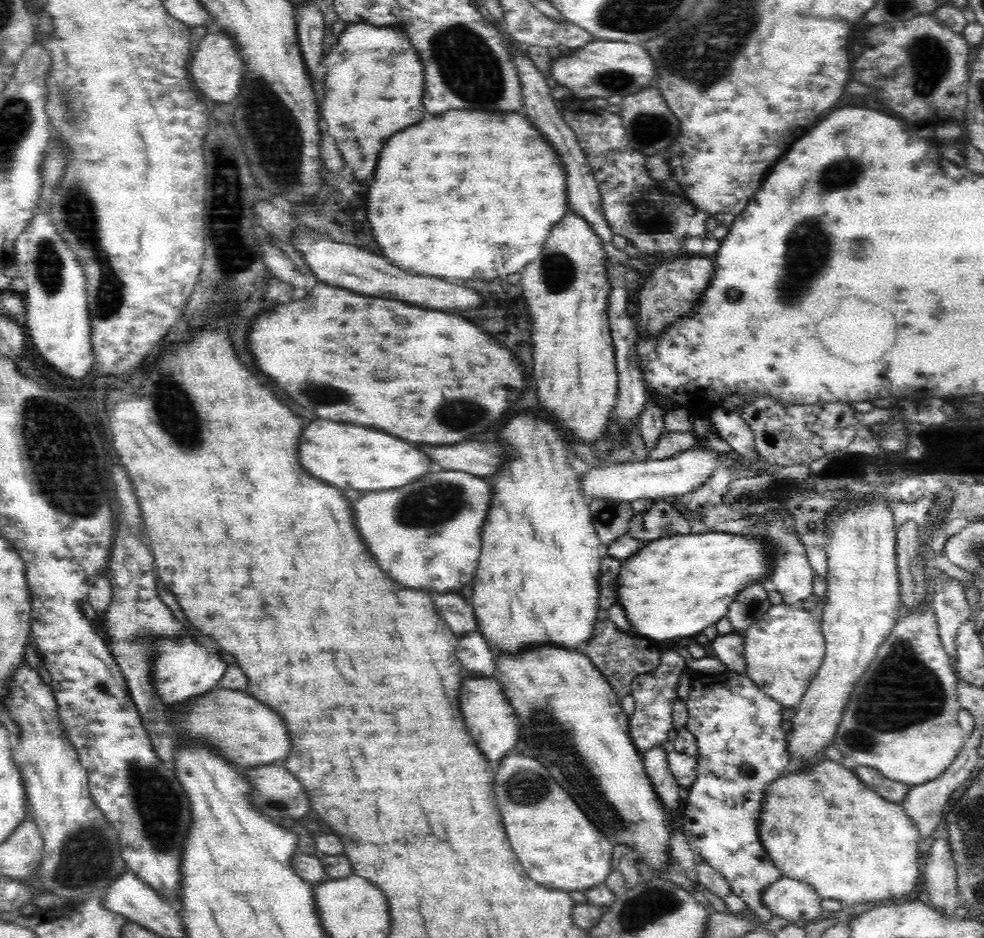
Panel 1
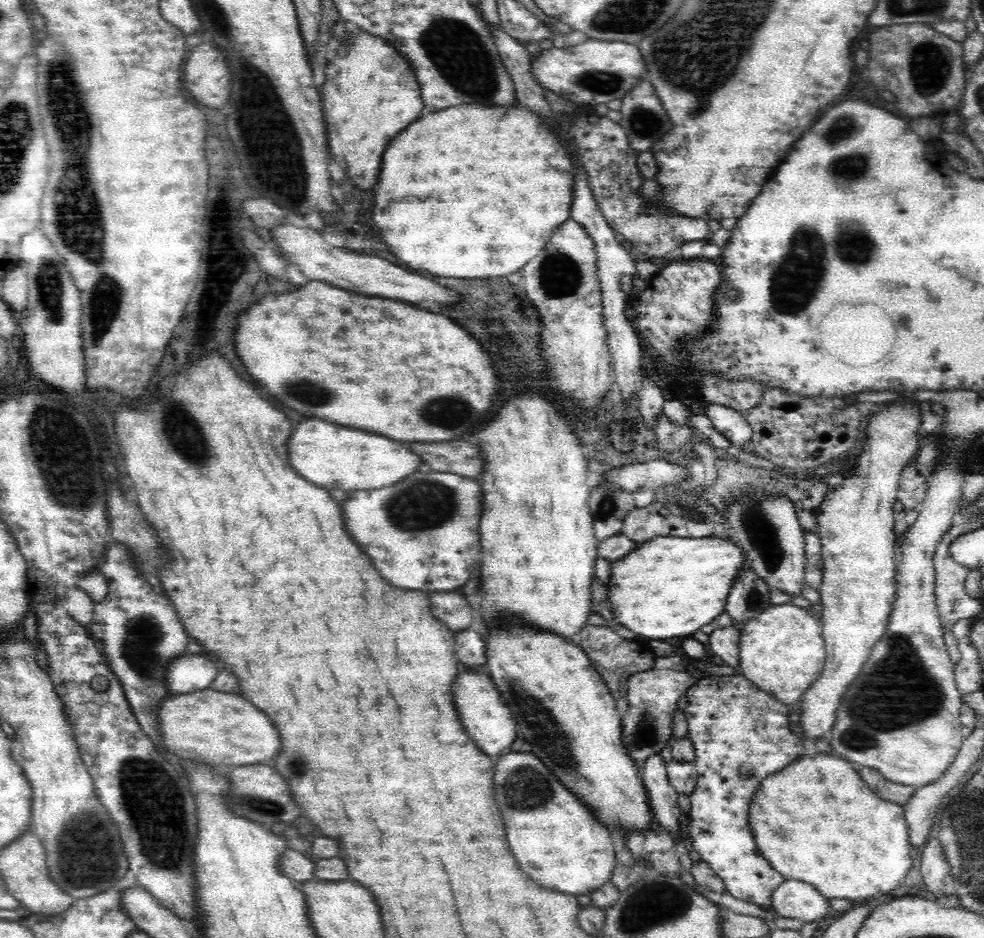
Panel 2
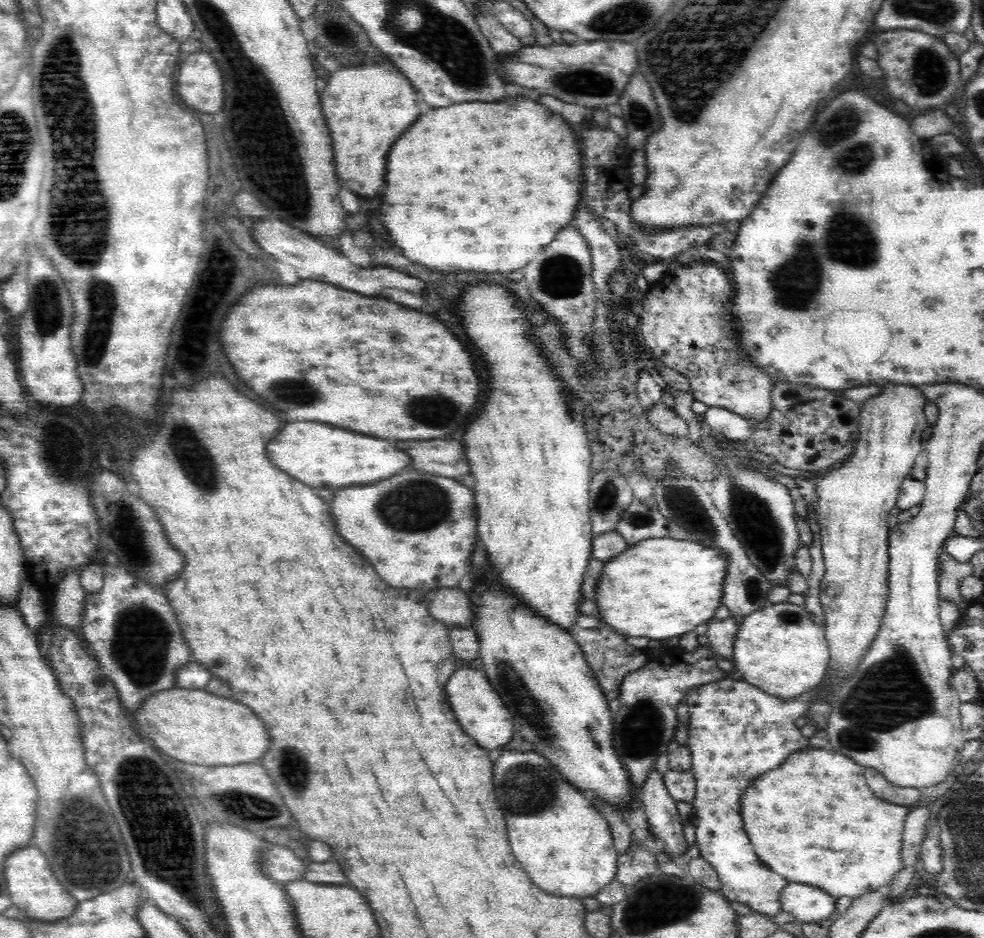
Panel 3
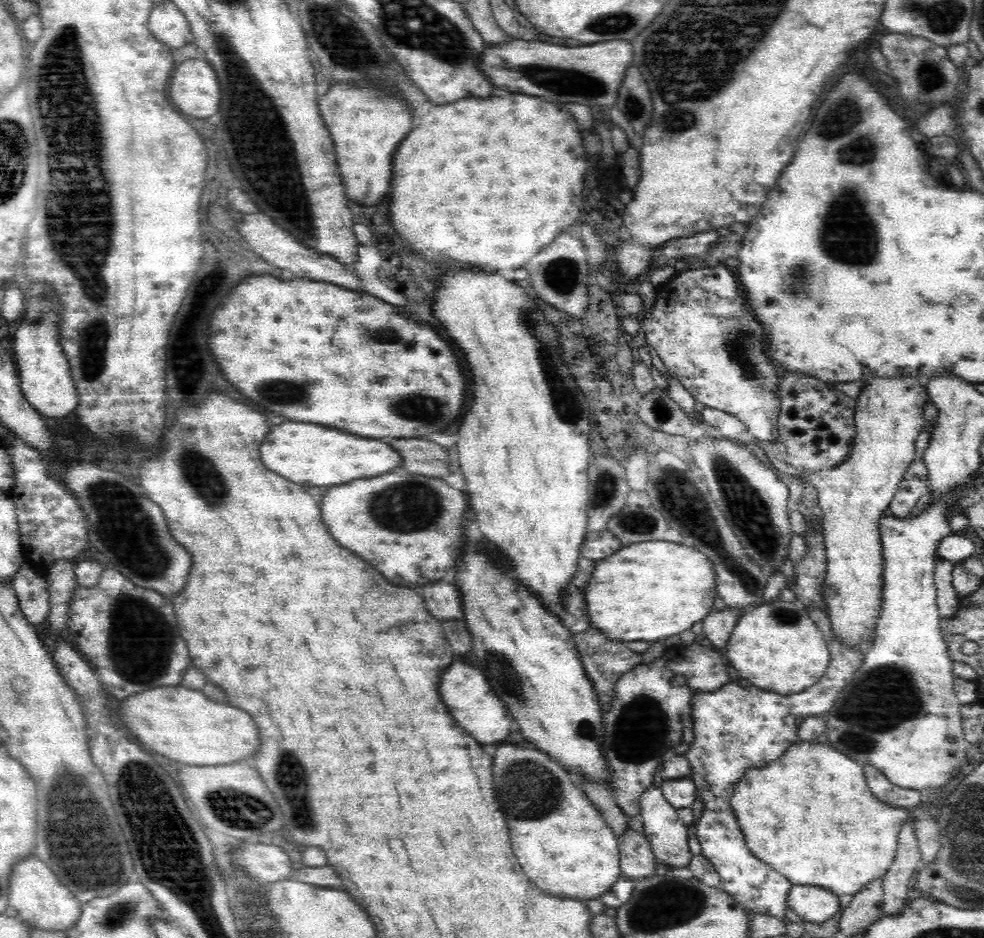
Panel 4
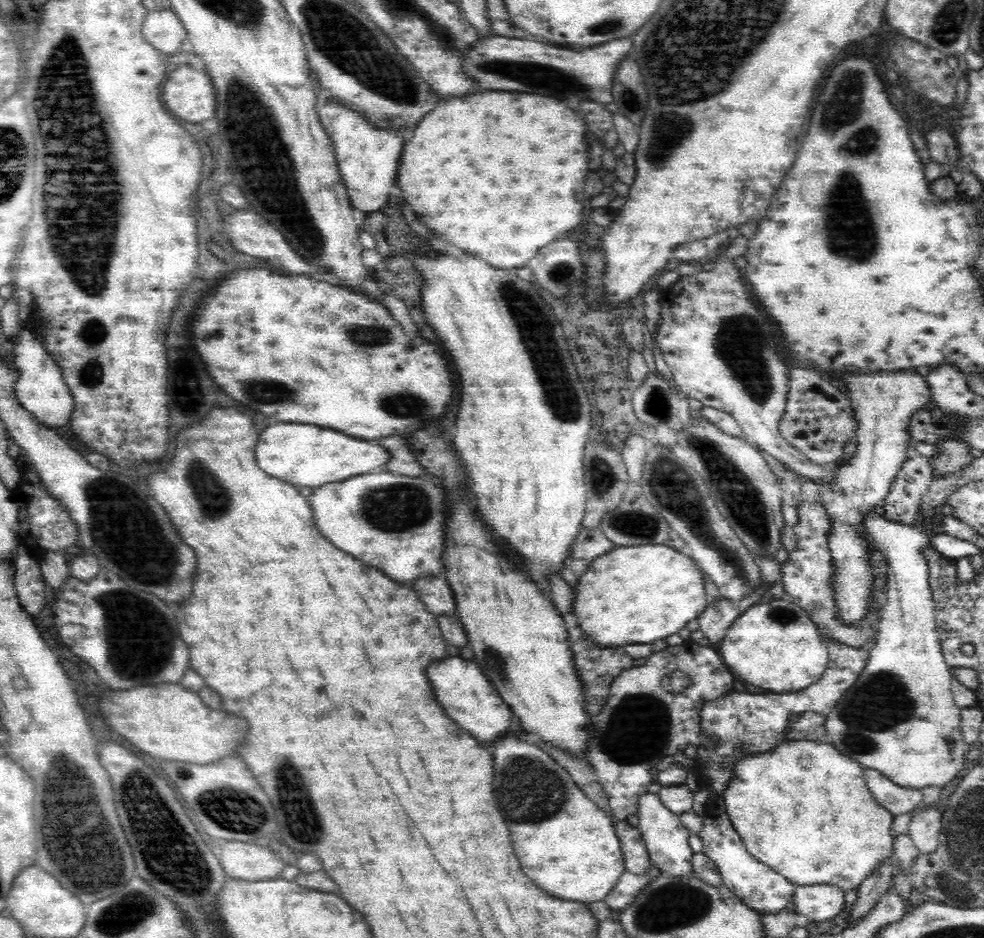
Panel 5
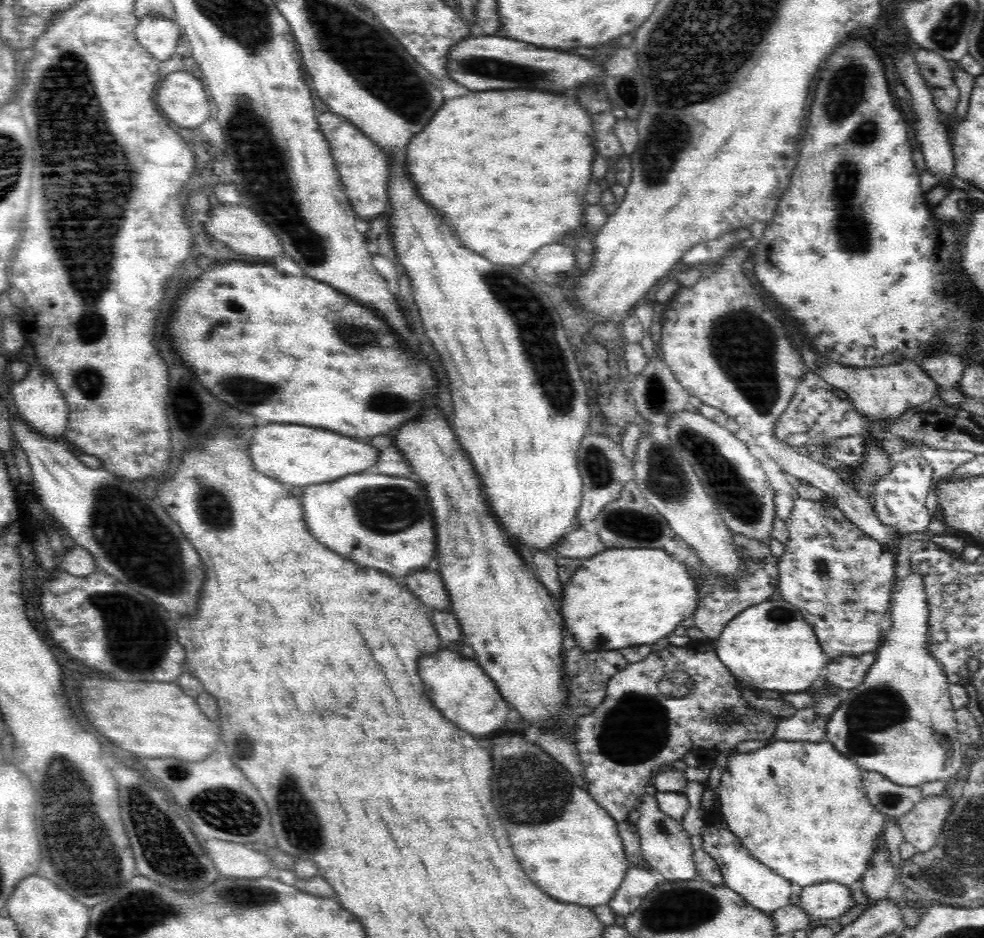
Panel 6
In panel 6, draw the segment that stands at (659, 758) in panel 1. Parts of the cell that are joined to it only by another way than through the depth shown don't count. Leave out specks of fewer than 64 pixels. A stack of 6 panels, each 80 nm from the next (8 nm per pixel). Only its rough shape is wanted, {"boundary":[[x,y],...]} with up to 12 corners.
{"boundary":[[640,798],[640,854],[666,881],[690,881],[695,850],[682,822]]}

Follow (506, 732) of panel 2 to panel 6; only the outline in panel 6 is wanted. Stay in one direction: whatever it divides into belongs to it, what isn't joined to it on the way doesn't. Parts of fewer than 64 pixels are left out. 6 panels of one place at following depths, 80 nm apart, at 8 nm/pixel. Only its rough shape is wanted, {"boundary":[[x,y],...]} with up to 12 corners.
{"boundary":[[420,658],[426,694],[474,736],[508,725],[508,702],[474,659]]}

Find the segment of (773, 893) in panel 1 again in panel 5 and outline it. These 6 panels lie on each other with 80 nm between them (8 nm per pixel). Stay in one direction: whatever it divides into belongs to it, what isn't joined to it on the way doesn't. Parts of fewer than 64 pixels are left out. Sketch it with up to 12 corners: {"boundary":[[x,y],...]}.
{"boundary":[[833,884],[797,885],[794,908],[825,921],[844,910]]}

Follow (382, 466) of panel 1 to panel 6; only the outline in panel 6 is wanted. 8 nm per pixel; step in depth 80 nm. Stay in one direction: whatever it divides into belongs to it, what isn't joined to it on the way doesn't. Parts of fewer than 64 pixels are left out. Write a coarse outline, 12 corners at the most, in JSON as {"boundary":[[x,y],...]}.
{"boundary":[[260,426],[258,472],[310,486],[372,470],[380,451],[328,430]]}

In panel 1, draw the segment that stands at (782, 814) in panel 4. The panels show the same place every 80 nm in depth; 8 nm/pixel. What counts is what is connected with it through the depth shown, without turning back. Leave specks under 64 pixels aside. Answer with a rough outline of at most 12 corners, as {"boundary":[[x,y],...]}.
{"boundary":[[841,763],[776,778],[757,832],[822,899],[896,900],[918,827]]}

